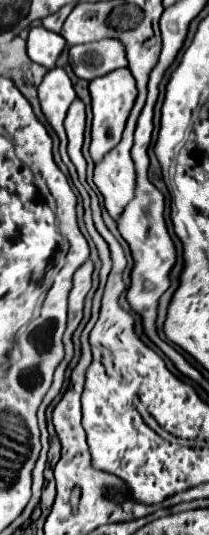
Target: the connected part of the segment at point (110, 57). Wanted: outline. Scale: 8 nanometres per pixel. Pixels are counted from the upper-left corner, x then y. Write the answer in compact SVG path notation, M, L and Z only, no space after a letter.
M99 40L73 46L69 50L69 58L75 76L83 80L93 80L127 66L125 50L119 40Z

